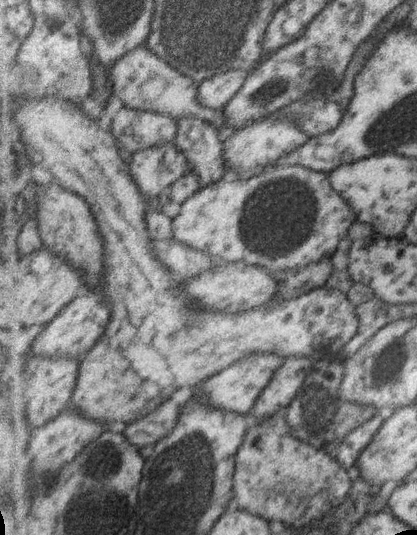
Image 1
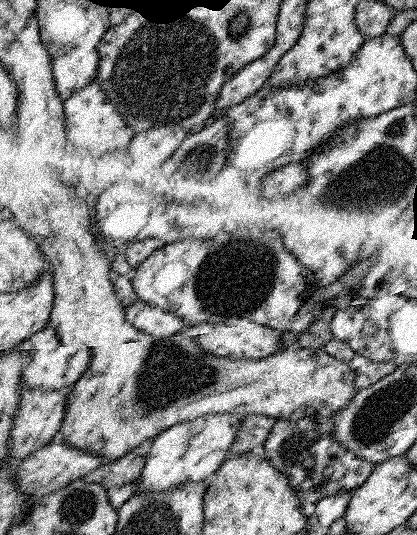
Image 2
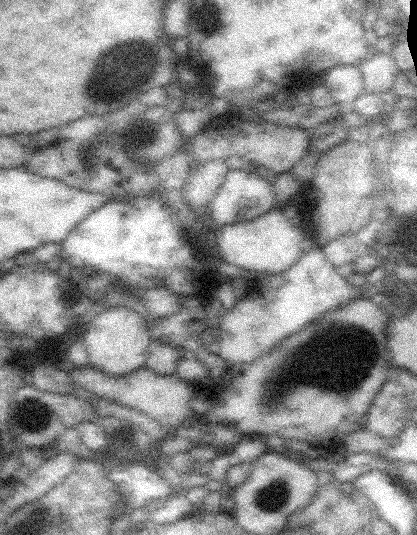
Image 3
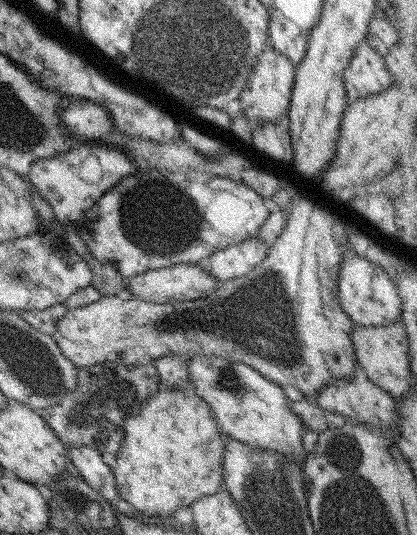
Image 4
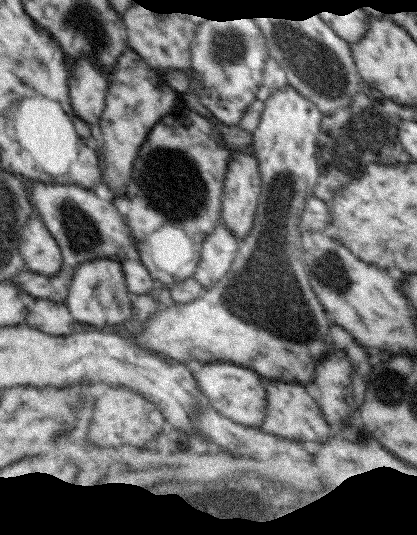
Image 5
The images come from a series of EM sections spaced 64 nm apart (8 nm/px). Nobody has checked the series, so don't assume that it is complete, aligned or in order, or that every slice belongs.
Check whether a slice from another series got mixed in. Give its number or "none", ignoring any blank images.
3

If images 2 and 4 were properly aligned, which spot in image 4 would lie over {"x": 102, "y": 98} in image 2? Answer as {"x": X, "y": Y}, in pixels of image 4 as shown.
{"x": 259, "y": 71}

